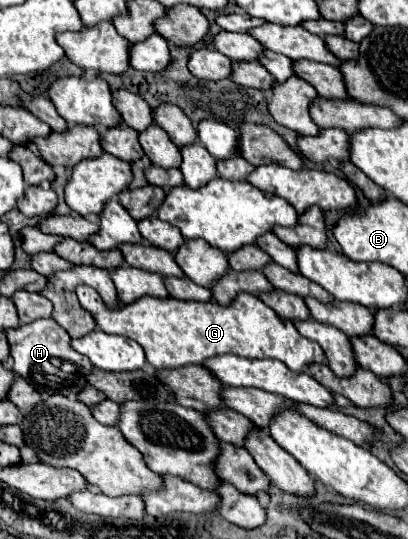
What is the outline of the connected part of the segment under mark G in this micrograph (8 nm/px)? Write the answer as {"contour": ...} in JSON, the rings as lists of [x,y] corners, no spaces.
{"contour":[[[80,284],[76,288],[76,294],[82,308],[94,316],[96,326],[102,332],[120,334],[136,340],[144,348],[146,360],[154,368],[180,368],[188,364],[202,364],[206,358],[218,354],[276,358],[294,372],[302,372],[312,362],[326,362],[322,348],[316,342],[300,336],[292,320],[278,316],[258,296],[252,296],[248,292],[240,292],[228,306],[220,306],[216,302],[178,300],[172,296],[142,296],[140,300],[132,304],[120,304],[118,308],[108,308],[98,292],[86,284]]]}

